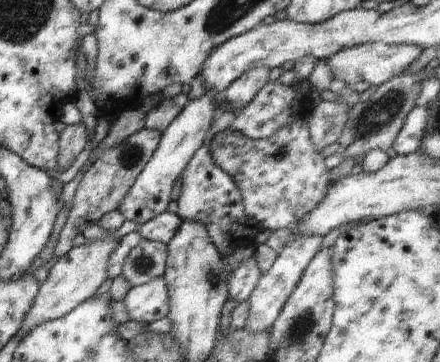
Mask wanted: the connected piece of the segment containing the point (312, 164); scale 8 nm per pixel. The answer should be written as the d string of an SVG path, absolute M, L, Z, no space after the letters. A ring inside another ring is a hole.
M296 116L288 126L282 127L280 130L278 130L278 132L276 132L276 134L273 134L267 139L250 139L236 129L226 129L216 134L216 136L214 136L214 138L211 140L209 146L210 154L212 155L216 166L219 166L222 170L225 170L235 180L236 186L243 196L246 214L251 216L253 219L256 219L261 224L262 228L269 228L272 232L278 230L279 228L291 227L297 221L302 219L303 216L306 216L309 212L315 211L318 206L321 205L321 202L326 198L326 193L332 184L332 181L330 180L330 169L328 169L324 163L325 158L321 153L315 150L312 141L310 140L309 124L307 122L308 116Z

